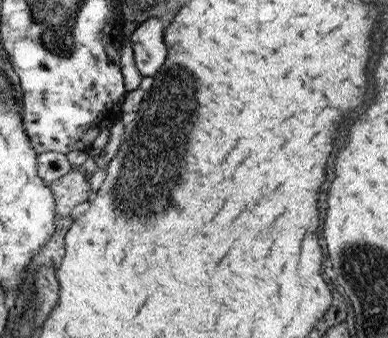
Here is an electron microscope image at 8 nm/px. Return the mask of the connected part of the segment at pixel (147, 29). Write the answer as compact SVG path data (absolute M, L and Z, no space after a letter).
M151 17L140 23L131 34L135 64L143 77L153 77L163 68L167 57L167 47L163 42L164 29L160 18Z

